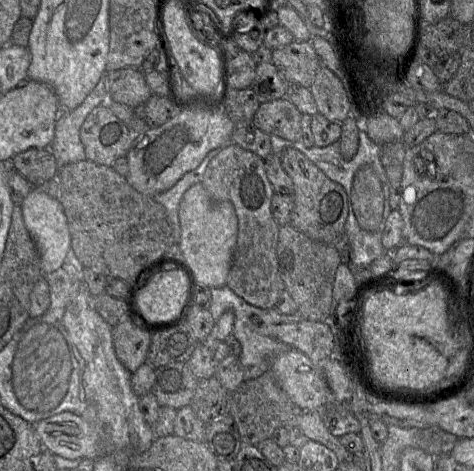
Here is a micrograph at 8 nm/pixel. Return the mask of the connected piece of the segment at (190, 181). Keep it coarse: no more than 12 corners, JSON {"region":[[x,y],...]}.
{"region":[[221,148],[210,151],[196,169],[186,173],[169,190],[152,197],[166,209],[179,243],[180,201],[191,186],[202,181],[208,164]]}

